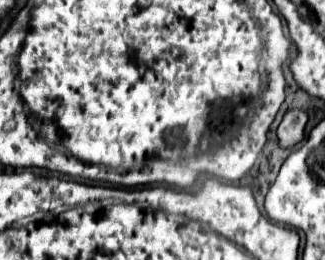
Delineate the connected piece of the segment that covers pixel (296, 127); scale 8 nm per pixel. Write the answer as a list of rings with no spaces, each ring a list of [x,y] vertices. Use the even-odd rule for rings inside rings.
[[[291,109],[285,113],[279,129],[277,129],[277,137],[279,137],[279,145],[283,149],[289,149],[293,145],[297,145],[303,135],[305,135],[305,125],[307,125],[309,117],[305,109]]]

